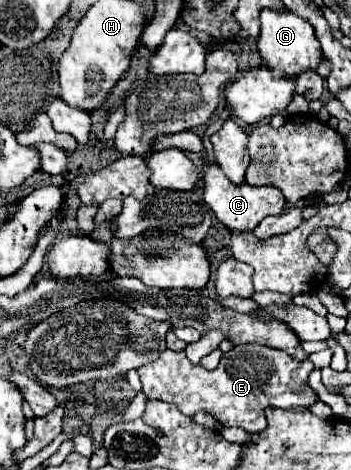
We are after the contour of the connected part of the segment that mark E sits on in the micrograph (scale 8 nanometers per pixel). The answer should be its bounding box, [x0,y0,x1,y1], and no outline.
[138,345,316,433]

